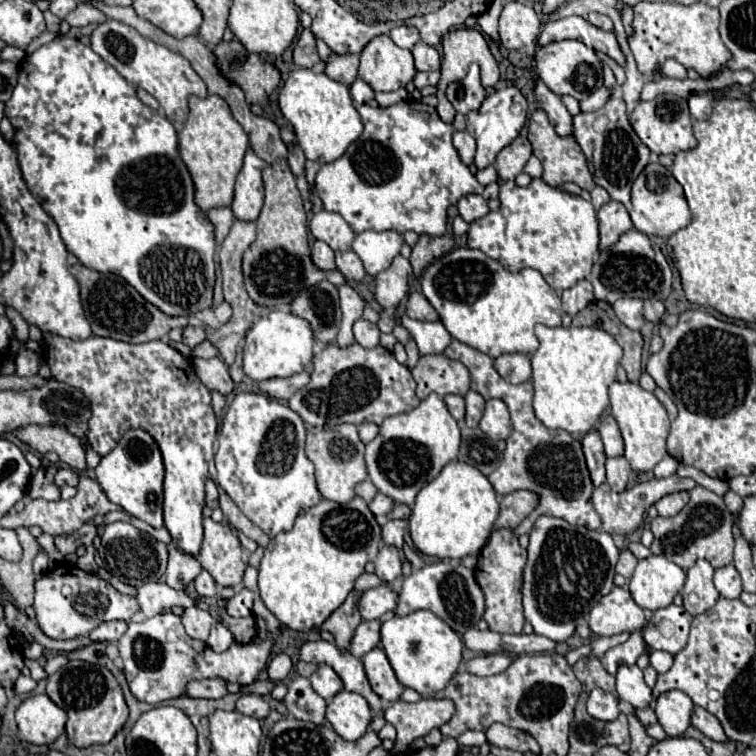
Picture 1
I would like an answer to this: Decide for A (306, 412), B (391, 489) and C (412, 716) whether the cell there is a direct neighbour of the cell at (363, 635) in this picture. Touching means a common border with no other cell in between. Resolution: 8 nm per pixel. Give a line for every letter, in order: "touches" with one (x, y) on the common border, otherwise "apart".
A: apart
B: apart
C: apart

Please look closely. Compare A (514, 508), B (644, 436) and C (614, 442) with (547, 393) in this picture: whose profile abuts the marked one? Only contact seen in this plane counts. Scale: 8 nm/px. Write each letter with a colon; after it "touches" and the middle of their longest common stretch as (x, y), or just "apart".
A: apart
B: touches (608, 393)
C: touches (600, 419)

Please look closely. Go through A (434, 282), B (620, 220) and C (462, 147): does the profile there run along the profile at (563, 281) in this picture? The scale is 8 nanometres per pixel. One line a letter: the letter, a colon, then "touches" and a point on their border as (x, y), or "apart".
A: touches (514, 270)
B: touches (598, 231)
C: apart

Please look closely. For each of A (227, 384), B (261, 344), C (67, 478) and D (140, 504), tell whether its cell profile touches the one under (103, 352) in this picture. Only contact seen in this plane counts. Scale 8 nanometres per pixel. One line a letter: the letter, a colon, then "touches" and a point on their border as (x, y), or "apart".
A: touches (198, 376)
B: apart
C: apart
D: touches (161, 458)

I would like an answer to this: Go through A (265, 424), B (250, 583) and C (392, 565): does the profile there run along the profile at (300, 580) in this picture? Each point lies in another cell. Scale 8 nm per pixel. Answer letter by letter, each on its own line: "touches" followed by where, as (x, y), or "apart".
A: touches (295, 519)
B: touches (257, 581)
C: touches (377, 553)

